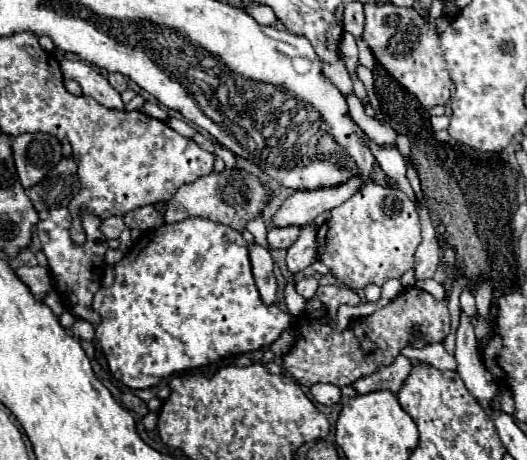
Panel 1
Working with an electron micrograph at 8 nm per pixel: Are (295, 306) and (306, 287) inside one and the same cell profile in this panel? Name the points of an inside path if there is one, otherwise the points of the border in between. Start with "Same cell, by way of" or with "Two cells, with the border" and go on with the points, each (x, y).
Two cells, with the border (294, 284), (295, 288), (297, 289), (297, 292), (301, 294), (303, 298), (308, 299)

